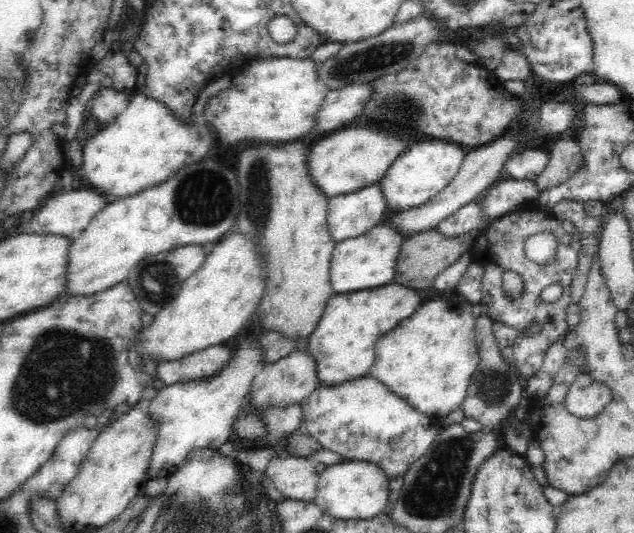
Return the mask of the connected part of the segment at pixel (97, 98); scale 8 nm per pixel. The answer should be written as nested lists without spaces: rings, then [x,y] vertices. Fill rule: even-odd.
[[[113,86],[101,87],[90,101],[90,114],[96,120],[103,123],[110,123],[115,120],[129,103],[130,93],[120,91]]]

